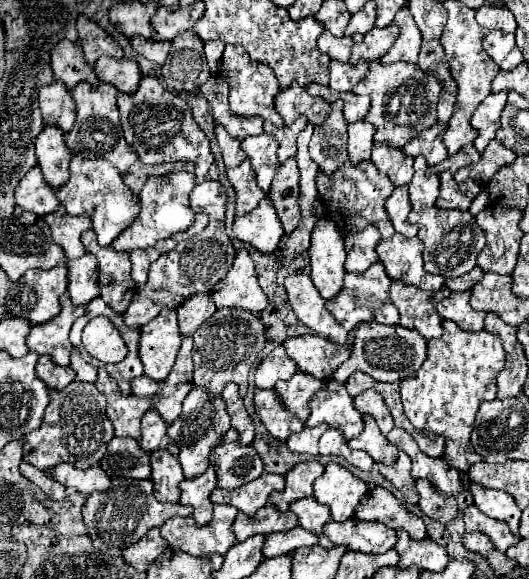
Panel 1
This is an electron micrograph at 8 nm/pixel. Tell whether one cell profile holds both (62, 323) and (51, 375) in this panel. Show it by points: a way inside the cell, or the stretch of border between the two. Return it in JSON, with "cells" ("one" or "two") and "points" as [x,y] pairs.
{"cells":"two","points":[[40,357],[44,355],[49,356],[49,358],[51,358],[52,363],[58,364],[59,366],[69,367]]}

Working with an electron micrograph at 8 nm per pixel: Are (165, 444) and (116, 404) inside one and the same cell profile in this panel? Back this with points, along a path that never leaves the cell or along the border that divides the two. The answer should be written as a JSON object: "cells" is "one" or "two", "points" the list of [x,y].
{"cells":"two","points":[[139,441],[140,437],[142,436],[140,431],[141,418],[145,415],[145,412],[148,412],[150,409],[152,409]]}

